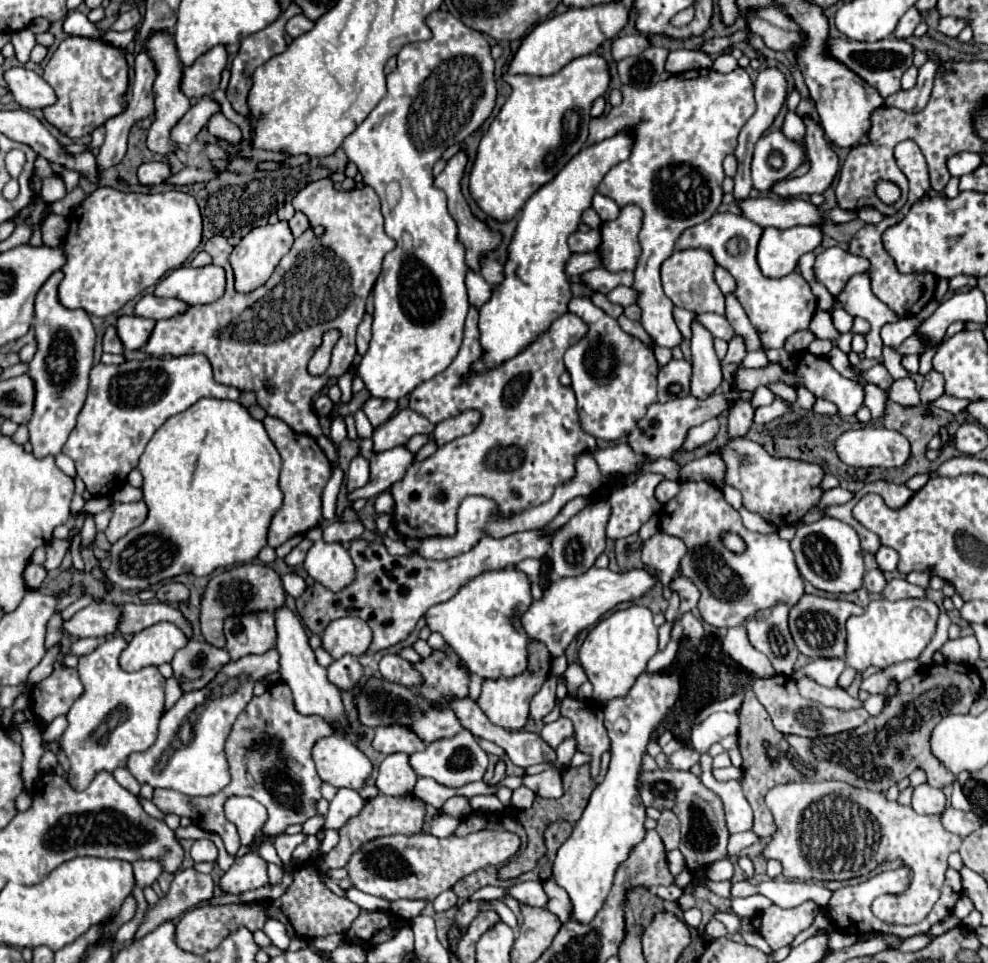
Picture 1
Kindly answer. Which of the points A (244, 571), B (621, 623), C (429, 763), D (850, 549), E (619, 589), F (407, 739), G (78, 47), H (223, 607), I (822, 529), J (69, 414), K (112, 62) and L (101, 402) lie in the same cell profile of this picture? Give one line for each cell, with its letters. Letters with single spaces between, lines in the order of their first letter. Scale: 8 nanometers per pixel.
A H
B
C
D I
E
F
G K
J
L

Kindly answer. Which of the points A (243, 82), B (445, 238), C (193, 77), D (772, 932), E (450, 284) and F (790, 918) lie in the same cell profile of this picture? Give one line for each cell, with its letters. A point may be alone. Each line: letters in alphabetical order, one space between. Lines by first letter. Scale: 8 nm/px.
A
B E
C
D F

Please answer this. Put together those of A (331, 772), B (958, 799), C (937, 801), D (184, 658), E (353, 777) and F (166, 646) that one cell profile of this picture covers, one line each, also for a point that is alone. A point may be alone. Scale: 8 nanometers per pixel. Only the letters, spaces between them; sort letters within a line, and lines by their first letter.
A E
B
C
D
F

